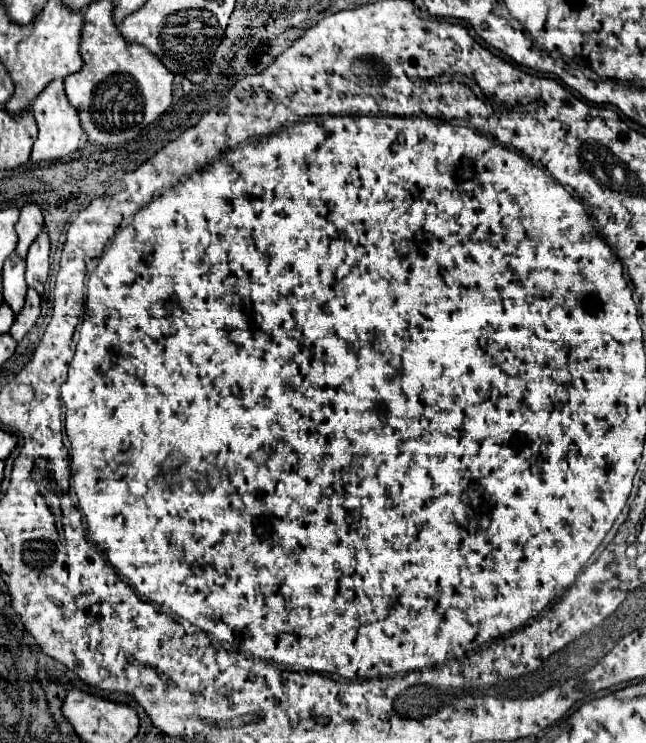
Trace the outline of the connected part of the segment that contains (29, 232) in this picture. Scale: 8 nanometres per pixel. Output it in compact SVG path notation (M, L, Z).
M28 204L22 208L20 212L20 220L16 222L16 232L18 232L18 246L16 246L16 252L26 258L28 254L28 248L30 244L34 242L34 238L40 234L44 226L44 218L42 218L42 212L40 212L40 206L38 204Z

